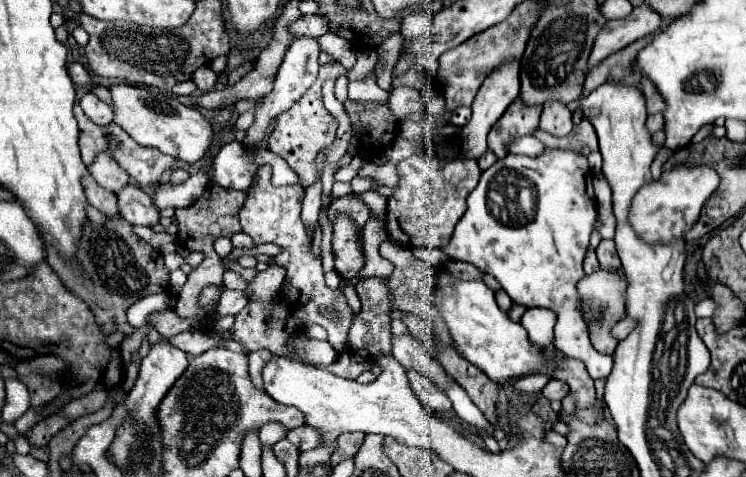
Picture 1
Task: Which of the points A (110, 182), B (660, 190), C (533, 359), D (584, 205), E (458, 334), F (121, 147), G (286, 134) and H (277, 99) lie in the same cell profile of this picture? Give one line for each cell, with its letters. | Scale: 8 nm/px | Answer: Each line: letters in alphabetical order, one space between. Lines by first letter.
A
B
C E
D
F
G
H

